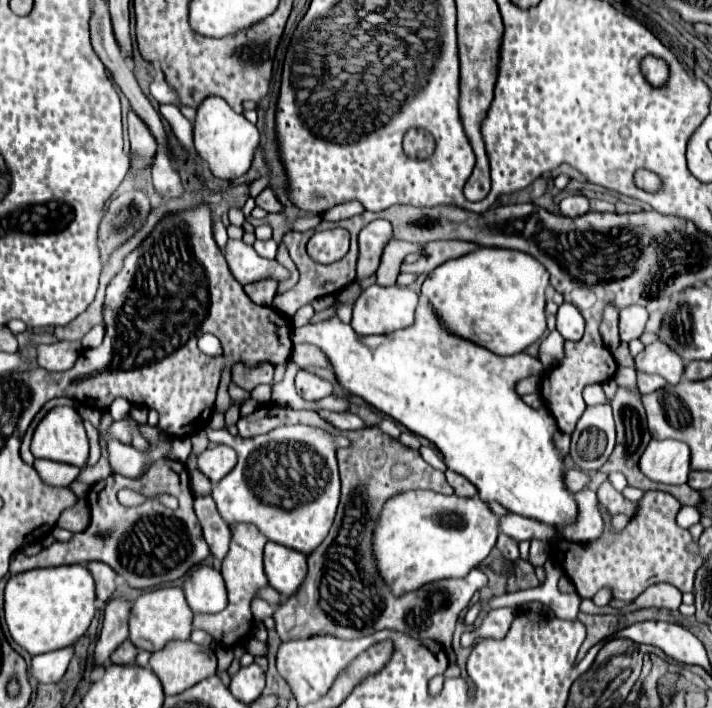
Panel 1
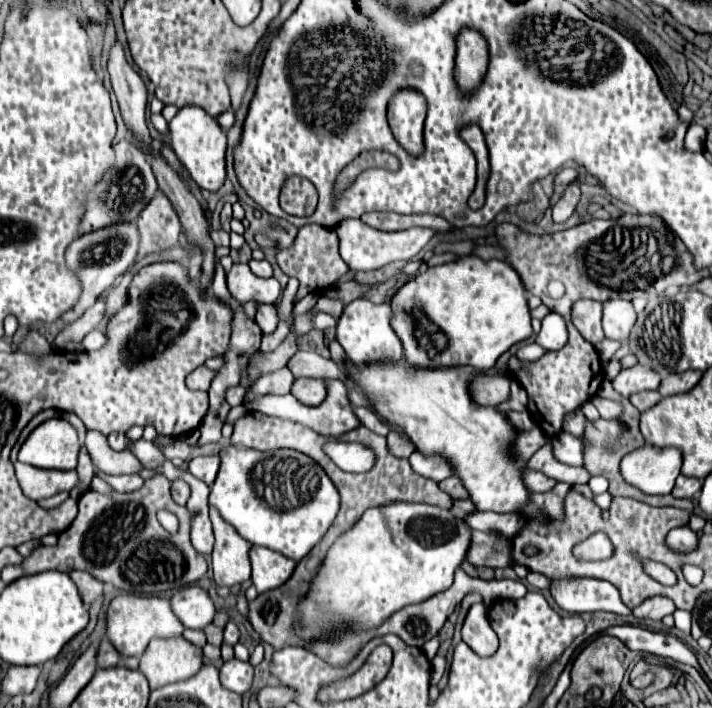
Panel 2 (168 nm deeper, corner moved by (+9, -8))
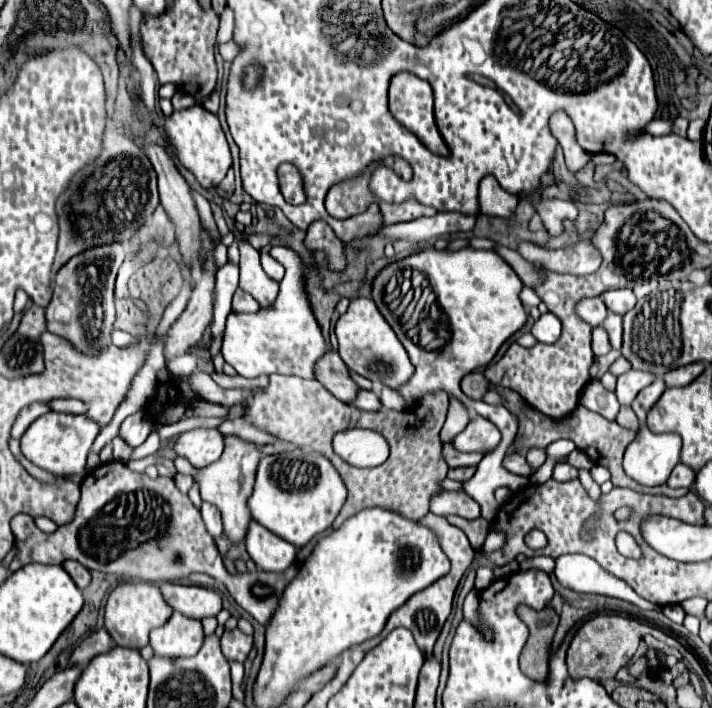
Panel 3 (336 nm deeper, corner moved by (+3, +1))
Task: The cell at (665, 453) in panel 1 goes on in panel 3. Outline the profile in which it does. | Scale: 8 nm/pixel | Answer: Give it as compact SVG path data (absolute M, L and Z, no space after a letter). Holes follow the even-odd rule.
M640 427L624 453L624 471L640 485L662 485L680 461L680 437L676 433L652 433Z

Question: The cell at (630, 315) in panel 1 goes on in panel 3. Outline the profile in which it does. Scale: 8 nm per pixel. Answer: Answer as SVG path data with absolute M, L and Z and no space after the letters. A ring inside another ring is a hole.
M612 289L612 291L604 291L602 299L608 307L608 311L624 315L626 311L630 311L636 305L636 295L632 289Z

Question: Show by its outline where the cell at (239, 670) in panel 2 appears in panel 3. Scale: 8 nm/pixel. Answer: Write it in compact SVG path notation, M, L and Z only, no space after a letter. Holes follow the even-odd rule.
M238 627L232 629L232 631L224 631L222 635L222 653L226 659L234 659L234 661L240 661L244 663L248 653L252 649L252 635L246 635L242 633Z

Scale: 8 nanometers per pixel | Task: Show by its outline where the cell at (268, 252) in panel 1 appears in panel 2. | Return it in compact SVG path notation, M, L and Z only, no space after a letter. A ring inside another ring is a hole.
M250 260L248 264L250 264L252 272L256 272L258 276L262 276L262 278L270 278L272 276L272 266L266 260Z

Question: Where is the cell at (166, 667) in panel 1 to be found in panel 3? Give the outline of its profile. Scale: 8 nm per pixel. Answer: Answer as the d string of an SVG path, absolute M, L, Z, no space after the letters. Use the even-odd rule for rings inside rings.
M174 611L172 617L162 625L152 629L150 645L156 655L162 657L188 657L200 651L204 643L202 623L198 619L190 619L180 611Z

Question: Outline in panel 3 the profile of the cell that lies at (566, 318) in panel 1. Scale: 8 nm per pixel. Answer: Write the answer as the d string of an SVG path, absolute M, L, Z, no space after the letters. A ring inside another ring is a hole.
M544 313L544 315L540 315L538 323L534 323L530 333L536 337L538 343L546 343L546 345L556 343L562 333L562 323L560 323L560 319L556 319L556 315Z

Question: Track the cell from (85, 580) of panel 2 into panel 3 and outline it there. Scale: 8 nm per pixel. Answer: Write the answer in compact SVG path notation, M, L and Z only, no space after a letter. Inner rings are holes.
M68 559L68 561L62 563L62 567L64 567L64 571L68 571L68 575L72 577L72 581L76 583L76 587L84 589L90 583L90 571L84 565Z

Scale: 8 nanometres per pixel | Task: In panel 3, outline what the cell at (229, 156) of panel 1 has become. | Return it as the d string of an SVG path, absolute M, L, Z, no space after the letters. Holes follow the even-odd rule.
M202 105L174 111L170 117L164 119L164 133L170 145L174 147L180 165L186 167L204 189L216 187L226 177L226 171L232 165L232 157L230 157L226 135L214 113L206 111Z

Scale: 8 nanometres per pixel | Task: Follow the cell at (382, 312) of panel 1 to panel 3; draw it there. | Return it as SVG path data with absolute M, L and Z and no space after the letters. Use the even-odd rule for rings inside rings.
M366 297L352 299L348 311L340 315L340 319L336 321L334 333L338 339L338 355L354 373L370 379L372 383L382 383L390 389L398 389L412 377L414 367L408 359L406 349L400 345L396 333L384 321L372 299ZM378 367L384 367L384 371L378 371Z

